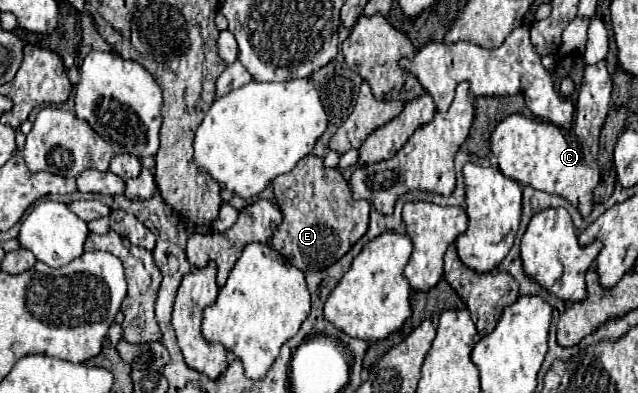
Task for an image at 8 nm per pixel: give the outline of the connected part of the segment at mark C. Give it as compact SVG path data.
M605 61L585 67L581 83L581 105L575 105L573 125L569 131L549 123L533 121L523 115L513 115L501 121L491 133L491 153L497 157L499 171L517 181L519 185L529 185L537 191L553 193L565 197L581 217L587 217L593 207L593 189L599 183L599 131L611 107L611 77L607 73Z

